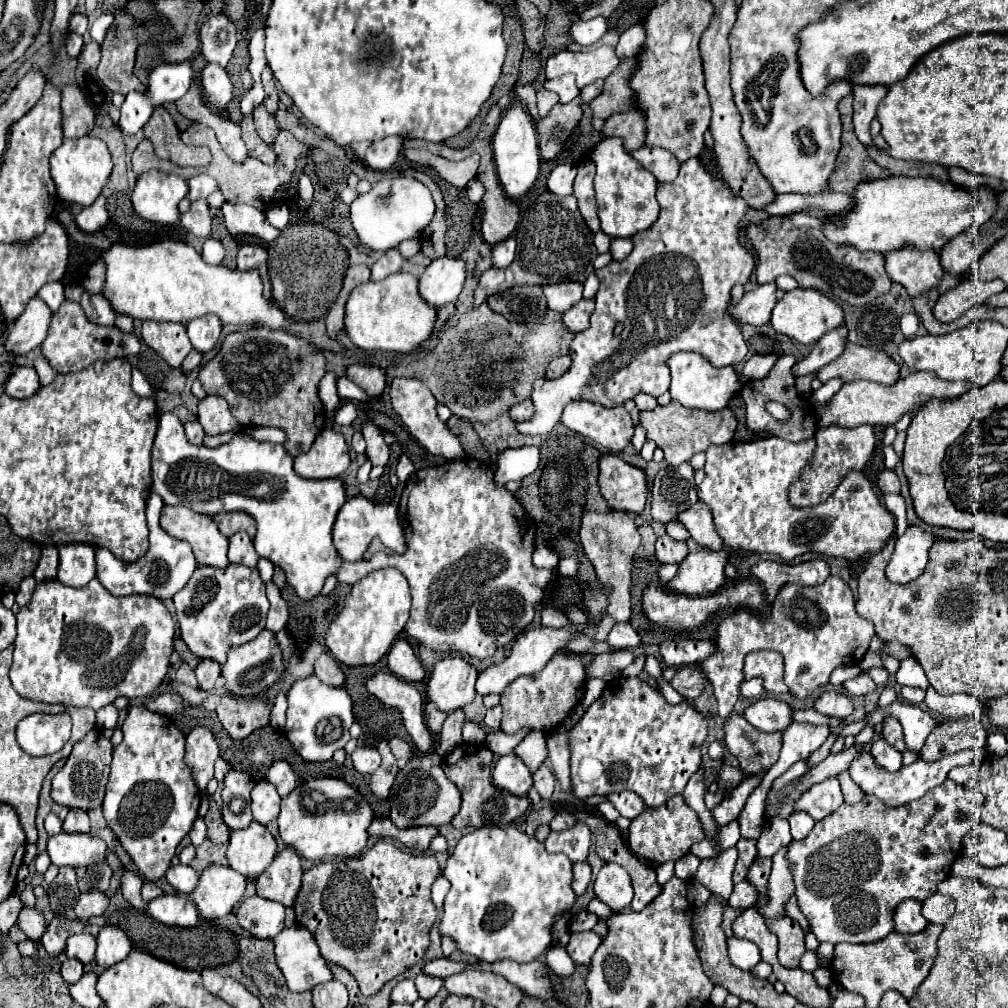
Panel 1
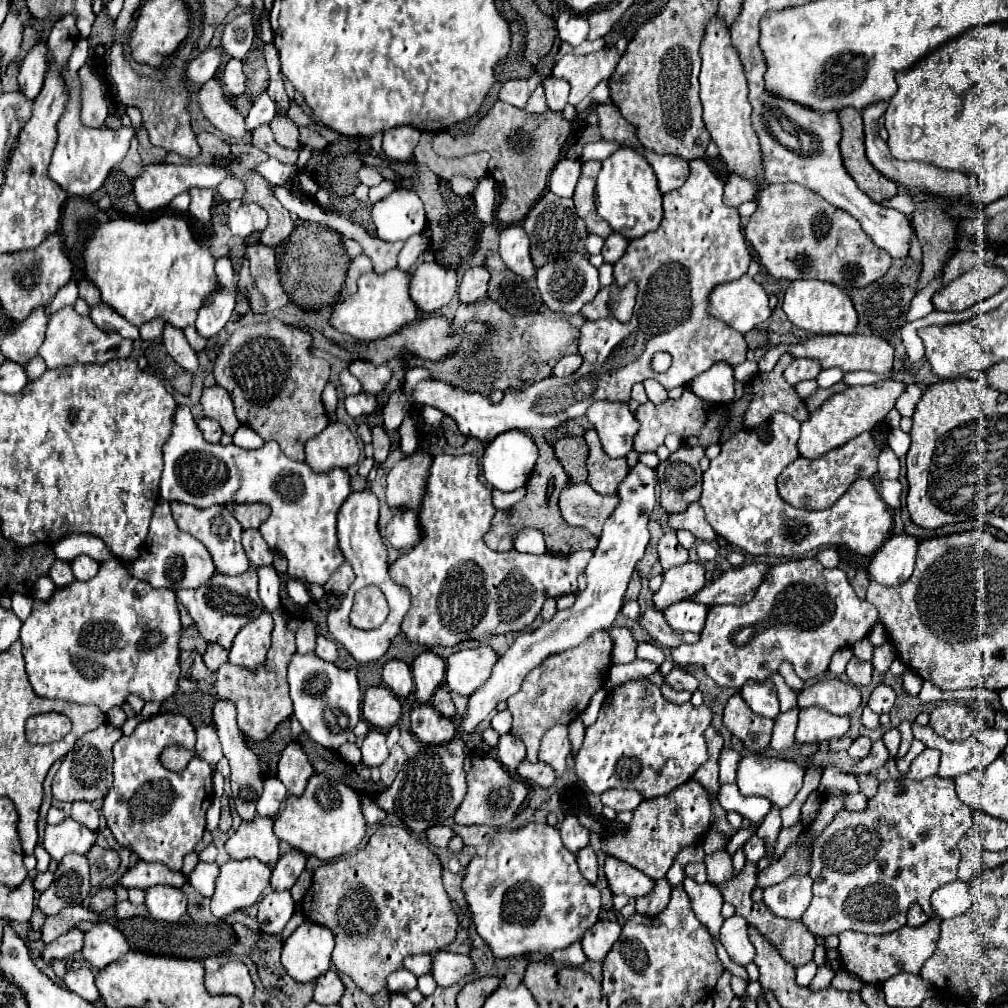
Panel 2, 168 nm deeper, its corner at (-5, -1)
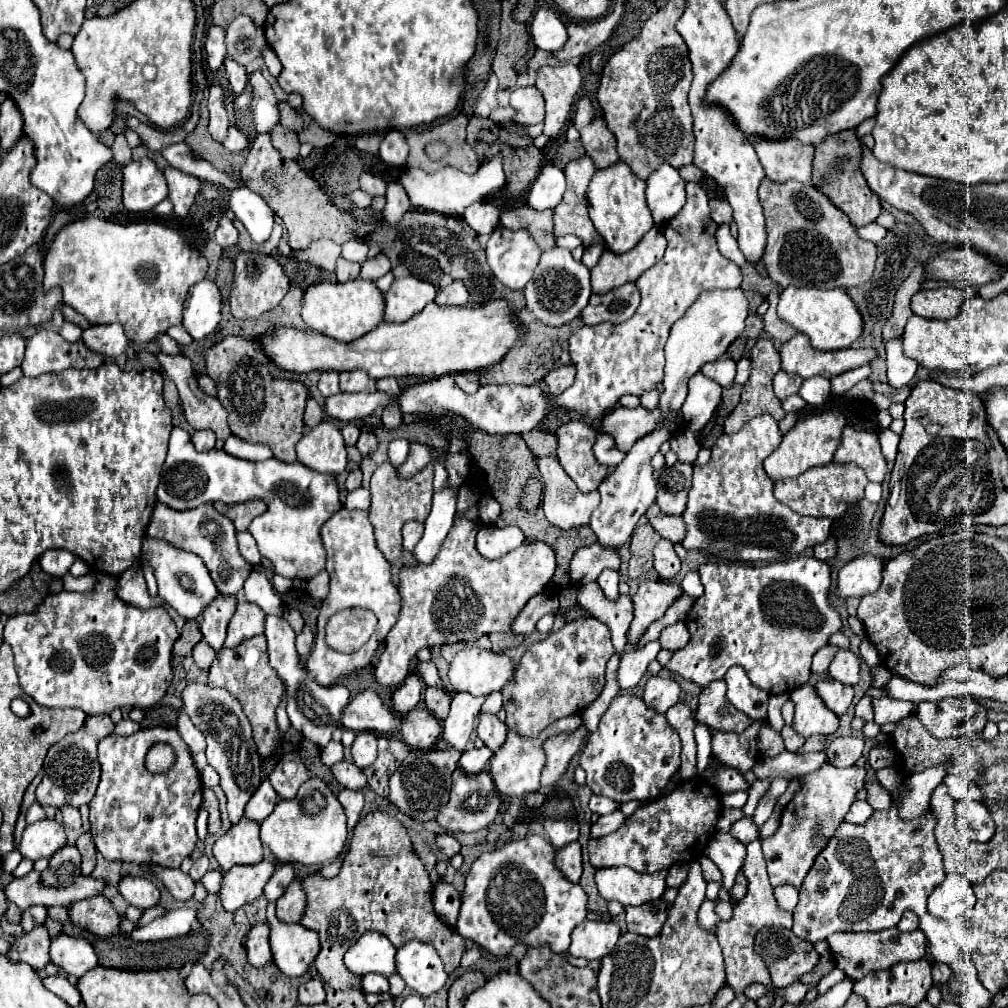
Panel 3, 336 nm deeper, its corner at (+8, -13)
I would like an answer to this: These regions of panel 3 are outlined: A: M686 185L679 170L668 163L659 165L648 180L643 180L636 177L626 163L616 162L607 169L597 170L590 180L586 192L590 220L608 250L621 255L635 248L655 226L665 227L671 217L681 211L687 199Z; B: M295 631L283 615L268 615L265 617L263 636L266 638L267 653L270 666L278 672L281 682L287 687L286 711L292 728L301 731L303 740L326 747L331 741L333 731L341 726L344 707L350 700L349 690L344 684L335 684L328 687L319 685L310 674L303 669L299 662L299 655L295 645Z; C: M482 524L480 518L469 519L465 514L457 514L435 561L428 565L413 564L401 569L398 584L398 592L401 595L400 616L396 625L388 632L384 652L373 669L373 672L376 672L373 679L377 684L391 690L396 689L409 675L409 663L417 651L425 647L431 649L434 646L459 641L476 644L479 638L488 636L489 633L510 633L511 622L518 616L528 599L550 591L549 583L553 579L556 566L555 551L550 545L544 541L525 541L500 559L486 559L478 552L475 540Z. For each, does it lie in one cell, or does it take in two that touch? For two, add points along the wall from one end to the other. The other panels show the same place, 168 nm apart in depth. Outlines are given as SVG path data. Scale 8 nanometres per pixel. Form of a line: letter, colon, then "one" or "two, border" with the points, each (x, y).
A: two, border (645, 180), (644, 195), (655, 225)
B: one
C: one

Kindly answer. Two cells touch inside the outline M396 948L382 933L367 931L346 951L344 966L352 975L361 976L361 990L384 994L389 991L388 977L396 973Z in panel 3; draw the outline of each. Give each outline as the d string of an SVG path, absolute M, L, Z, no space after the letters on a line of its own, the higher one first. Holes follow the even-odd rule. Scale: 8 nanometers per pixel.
M367 931L346 951L344 966L352 975L381 973L384 977L396 973L396 948L382 933Z
M366 973L361 975L360 988L366 993L384 994L389 991L388 979L381 973Z

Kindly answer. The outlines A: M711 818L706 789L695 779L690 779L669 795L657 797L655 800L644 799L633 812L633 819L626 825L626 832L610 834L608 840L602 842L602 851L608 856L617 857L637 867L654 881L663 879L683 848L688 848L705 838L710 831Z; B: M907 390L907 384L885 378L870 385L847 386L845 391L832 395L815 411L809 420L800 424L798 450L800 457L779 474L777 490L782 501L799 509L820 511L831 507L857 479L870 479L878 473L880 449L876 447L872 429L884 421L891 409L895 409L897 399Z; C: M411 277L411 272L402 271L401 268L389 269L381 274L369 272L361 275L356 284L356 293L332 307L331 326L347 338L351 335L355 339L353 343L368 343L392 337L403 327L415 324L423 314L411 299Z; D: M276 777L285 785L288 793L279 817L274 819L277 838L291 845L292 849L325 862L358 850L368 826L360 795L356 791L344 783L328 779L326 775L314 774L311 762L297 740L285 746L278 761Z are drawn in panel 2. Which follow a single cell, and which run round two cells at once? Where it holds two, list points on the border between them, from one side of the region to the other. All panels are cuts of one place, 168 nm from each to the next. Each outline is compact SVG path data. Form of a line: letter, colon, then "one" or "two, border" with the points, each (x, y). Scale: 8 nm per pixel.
A: one
B: two, border (870, 432), (868, 430), (863, 431), (850, 440), (814, 458), (800, 456)
C: one
D: two, border (313, 773), (299, 795), (288, 794)

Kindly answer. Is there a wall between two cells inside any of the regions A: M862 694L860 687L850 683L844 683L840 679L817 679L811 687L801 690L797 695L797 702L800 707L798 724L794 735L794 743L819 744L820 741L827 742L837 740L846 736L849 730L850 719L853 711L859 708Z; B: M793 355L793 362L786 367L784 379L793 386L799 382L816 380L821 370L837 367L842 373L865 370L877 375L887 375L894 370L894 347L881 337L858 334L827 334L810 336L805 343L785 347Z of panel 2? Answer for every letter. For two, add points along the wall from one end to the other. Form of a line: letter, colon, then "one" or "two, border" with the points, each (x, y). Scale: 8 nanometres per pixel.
A: two, border (800, 709), (818, 706), (833, 714), (847, 716)
B: two, border (794, 358), (802, 356), (815, 358), (820, 363), (822, 369)

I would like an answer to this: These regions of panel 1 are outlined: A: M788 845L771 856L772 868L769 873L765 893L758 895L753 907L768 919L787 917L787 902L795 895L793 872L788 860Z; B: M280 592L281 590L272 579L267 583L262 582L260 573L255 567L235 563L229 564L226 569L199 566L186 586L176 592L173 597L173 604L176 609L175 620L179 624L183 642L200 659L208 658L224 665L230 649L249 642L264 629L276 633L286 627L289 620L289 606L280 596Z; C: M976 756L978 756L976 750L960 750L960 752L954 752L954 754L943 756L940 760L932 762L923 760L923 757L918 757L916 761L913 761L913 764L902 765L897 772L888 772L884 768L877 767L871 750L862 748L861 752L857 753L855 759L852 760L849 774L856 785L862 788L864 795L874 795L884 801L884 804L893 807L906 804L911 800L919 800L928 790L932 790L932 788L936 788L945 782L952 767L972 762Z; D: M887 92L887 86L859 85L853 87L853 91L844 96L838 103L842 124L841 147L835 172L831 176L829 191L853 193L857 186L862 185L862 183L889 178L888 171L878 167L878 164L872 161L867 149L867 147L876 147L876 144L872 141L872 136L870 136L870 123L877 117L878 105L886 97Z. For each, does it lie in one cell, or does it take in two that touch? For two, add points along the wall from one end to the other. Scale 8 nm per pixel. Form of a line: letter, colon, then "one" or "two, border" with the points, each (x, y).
A: one
B: two, border (265, 583), (265, 595), (268, 600), (265, 628)
C: one
D: two, border (852, 92), (853, 132), (866, 147)

